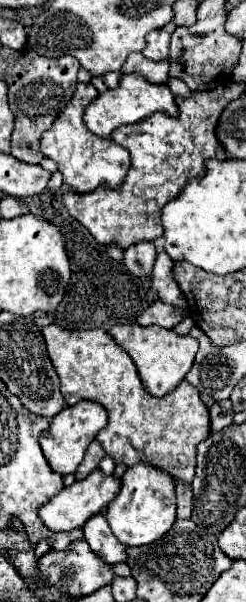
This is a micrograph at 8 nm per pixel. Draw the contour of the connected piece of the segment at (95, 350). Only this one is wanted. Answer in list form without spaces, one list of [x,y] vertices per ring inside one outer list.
[[[49,325],[41,333],[45,337],[49,359],[53,361],[53,367],[59,375],[61,395],[65,397],[67,405],[75,405],[77,401],[87,399],[87,401],[95,401],[105,407],[105,411],[109,415],[109,423],[99,431],[97,441],[107,451],[107,455],[111,455],[117,463],[123,463],[127,467],[131,467],[135,463],[149,463],[153,467],[167,471],[175,479],[183,479],[185,483],[191,483],[191,479],[195,475],[197,445],[203,439],[207,439],[207,435],[209,435],[209,411],[201,403],[199,391],[191,383],[183,381],[171,395],[165,395],[161,399],[149,395],[141,385],[141,379],[137,375],[137,369],[135,369],[131,357],[103,329],[71,331],[71,329],[61,329],[57,325]]]

